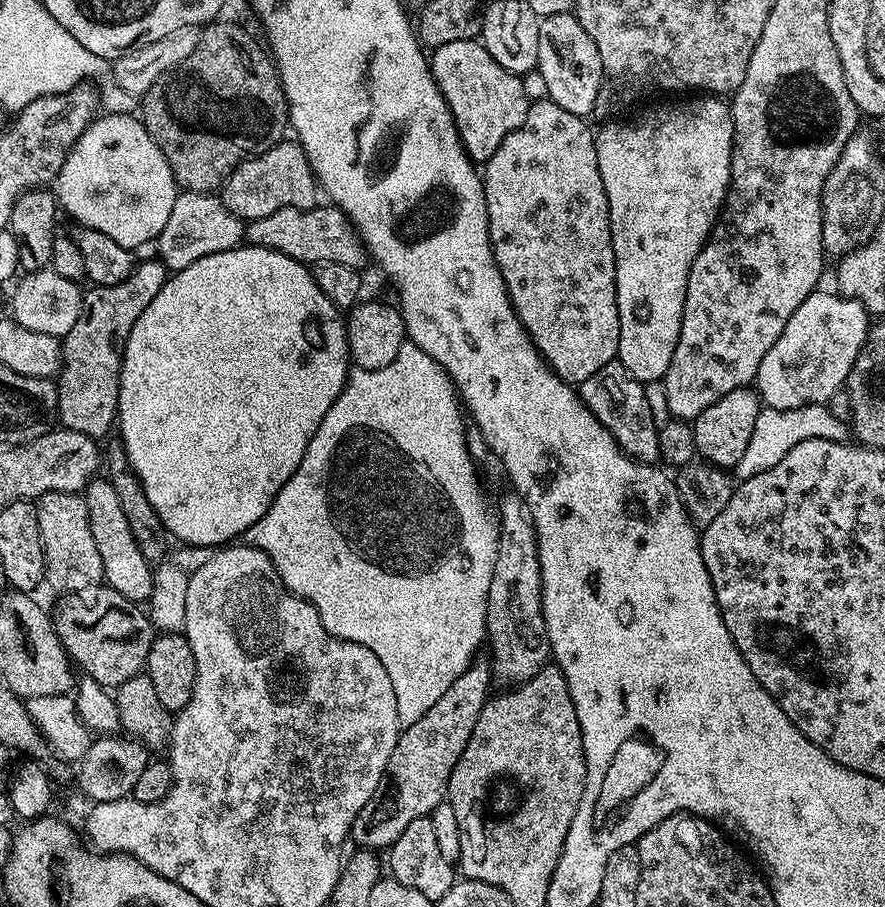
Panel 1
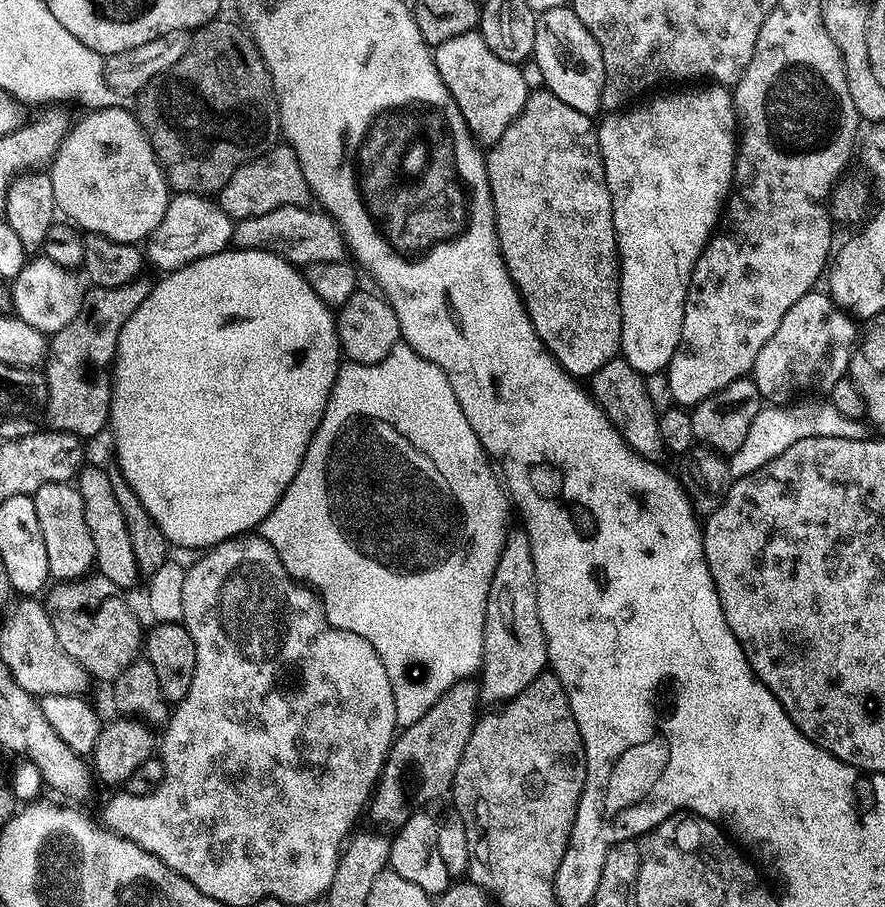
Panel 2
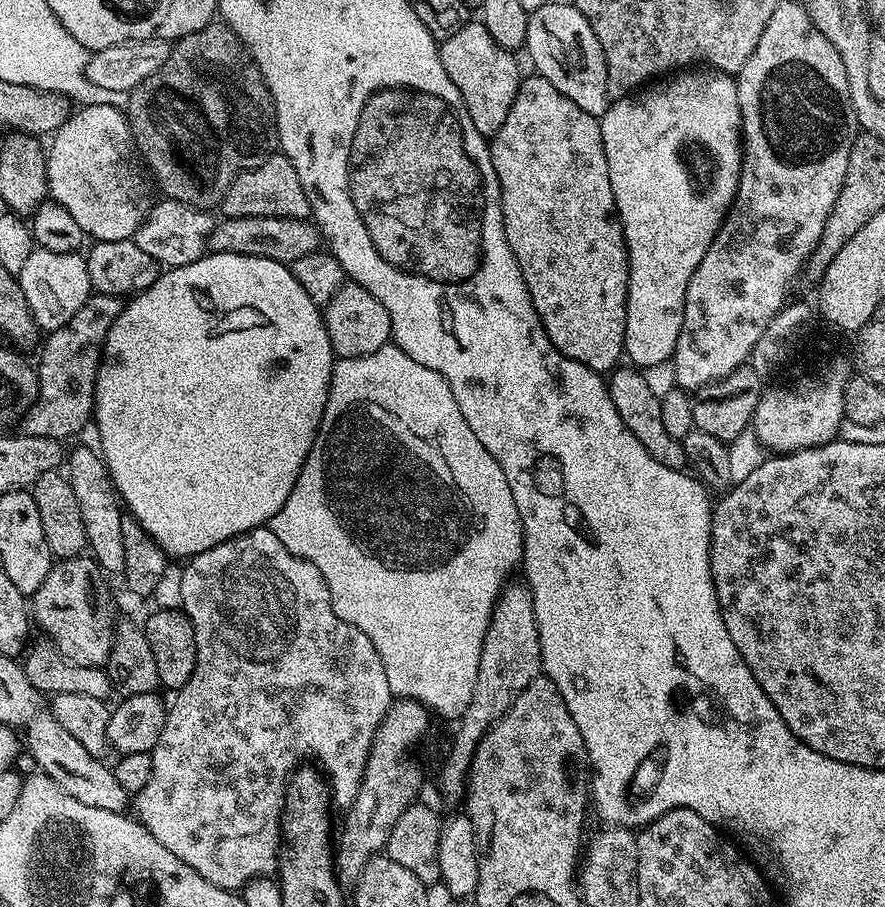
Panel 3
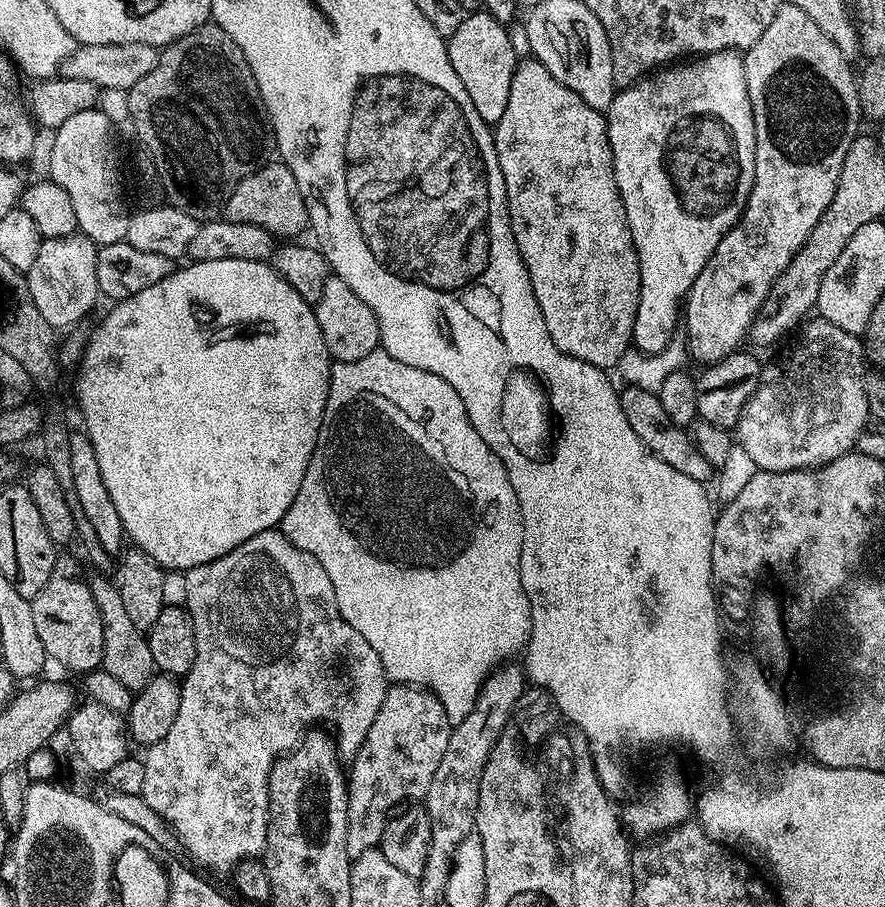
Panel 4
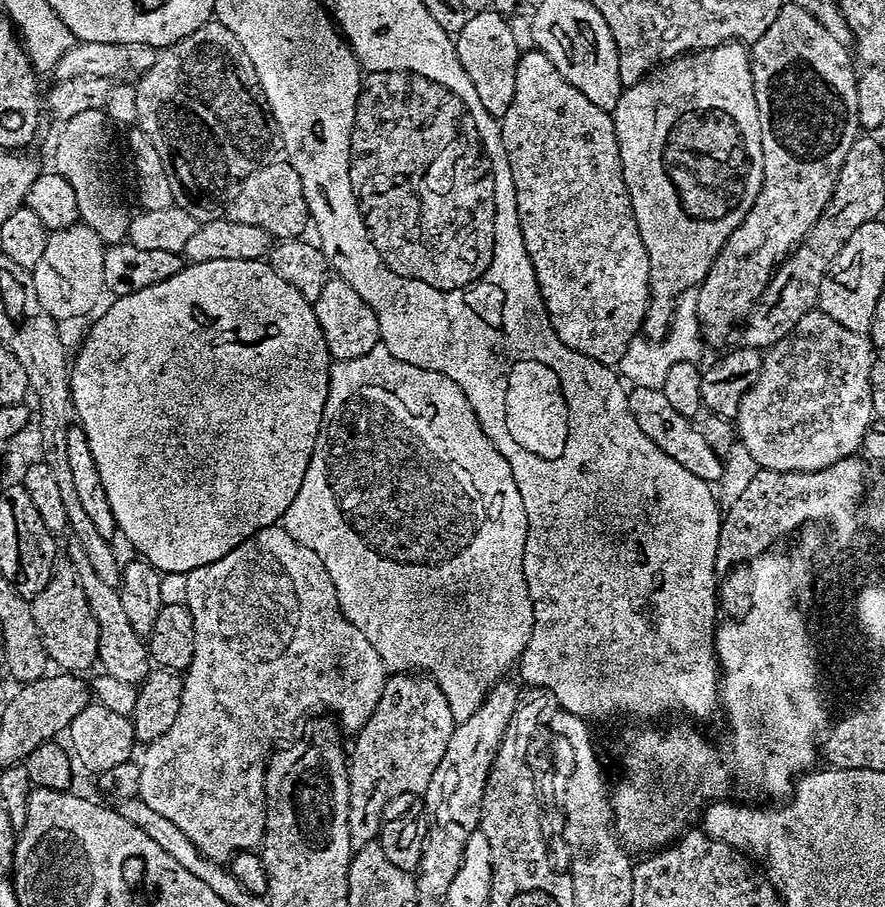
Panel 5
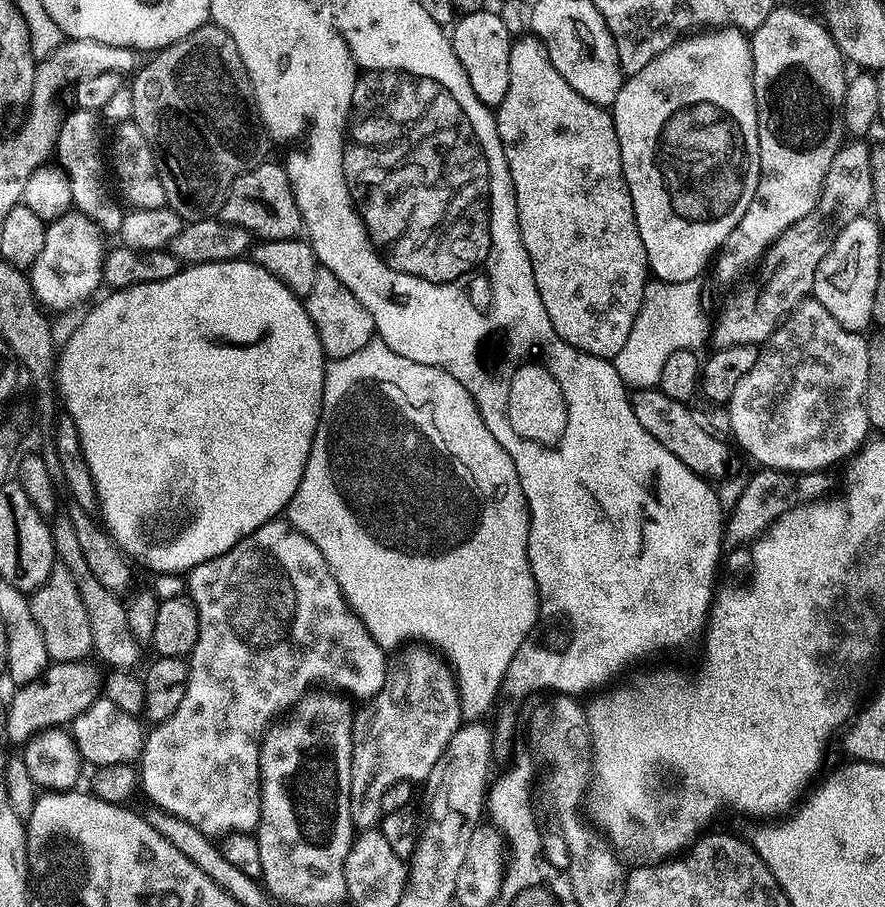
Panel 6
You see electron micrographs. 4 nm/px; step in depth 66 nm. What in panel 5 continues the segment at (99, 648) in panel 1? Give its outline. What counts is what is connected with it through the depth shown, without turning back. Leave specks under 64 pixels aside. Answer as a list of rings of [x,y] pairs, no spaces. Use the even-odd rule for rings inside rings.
[[[67,558],[57,559],[52,567],[50,582],[36,596],[31,597],[32,624],[38,626],[40,635],[40,647],[46,650],[49,661],[57,669],[73,674],[87,673],[91,664],[95,665],[98,660],[98,622],[94,622],[94,614],[90,612],[90,602],[86,602],[86,593],[82,590],[82,582],[78,578],[78,570]]]

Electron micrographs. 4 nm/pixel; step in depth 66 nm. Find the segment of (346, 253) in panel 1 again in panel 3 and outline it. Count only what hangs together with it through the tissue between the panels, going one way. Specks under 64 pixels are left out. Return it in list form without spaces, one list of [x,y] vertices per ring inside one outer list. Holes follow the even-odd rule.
[[[224,218],[213,227],[208,235],[208,246],[212,252],[261,256],[278,260],[281,264],[291,265],[292,261],[302,258],[302,254],[317,251],[322,244],[319,228],[311,219],[291,220],[290,218]]]

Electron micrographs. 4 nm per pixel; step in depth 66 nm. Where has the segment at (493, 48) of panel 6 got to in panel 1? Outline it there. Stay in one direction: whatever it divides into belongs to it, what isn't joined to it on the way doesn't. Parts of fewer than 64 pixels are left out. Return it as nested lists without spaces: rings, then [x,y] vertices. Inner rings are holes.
[[[479,39],[446,42],[446,46],[431,49],[430,67],[440,92],[446,98],[448,109],[456,119],[456,129],[460,132],[460,141],[464,143],[468,157],[473,162],[486,162],[494,154],[494,150],[498,150],[498,146],[506,136],[514,130],[518,130],[526,118],[530,101],[523,93],[521,77],[498,66],[498,62],[494,62],[494,58],[484,49],[484,45]]]

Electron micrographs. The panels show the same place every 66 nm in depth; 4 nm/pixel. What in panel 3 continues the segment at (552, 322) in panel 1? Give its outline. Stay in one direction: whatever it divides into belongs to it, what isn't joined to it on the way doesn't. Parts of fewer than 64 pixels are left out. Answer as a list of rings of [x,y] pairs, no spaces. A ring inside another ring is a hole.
[[[535,74],[521,79],[520,89],[514,98],[514,106],[510,106],[510,114],[506,114],[506,122],[491,137],[492,161],[494,170],[500,179],[500,197],[502,198],[502,214],[504,215],[504,229],[516,255],[518,266],[524,275],[528,286],[528,293],[532,298],[532,305],[540,315],[540,324],[546,330],[550,342],[562,354],[582,362],[601,374],[617,367],[619,356],[625,355],[624,335],[626,334],[626,316],[628,302],[628,246],[624,240],[624,227],[620,224],[620,217],[616,210],[614,190],[610,184],[610,166],[606,158],[606,150],[602,140],[600,121],[574,103],[566,94],[562,94],[544,76]]]

